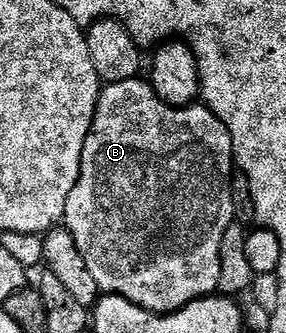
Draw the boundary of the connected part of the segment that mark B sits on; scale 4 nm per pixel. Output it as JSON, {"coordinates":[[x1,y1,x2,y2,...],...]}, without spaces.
{"coordinates":[[144,78,128,79,118,83,105,83,101,89,101,99,97,103,97,115,91,125,91,133,87,137,87,145,83,145,83,161,81,162,81,176,71,189,71,197,67,197,63,226,75,237,79,251,87,261,87,269,95,277,102,292,111,295,121,295,157,315,170,315,173,311,183,309,187,304,197,299,212,296,219,285,221,272,221,250,223,239,227,237,227,229,235,222,236,207,232,200,232,179,235,172,233,158,233,142,231,133,210,107,204,105,190,105,187,107,172,107,164,103,153,89,152,82]]}

